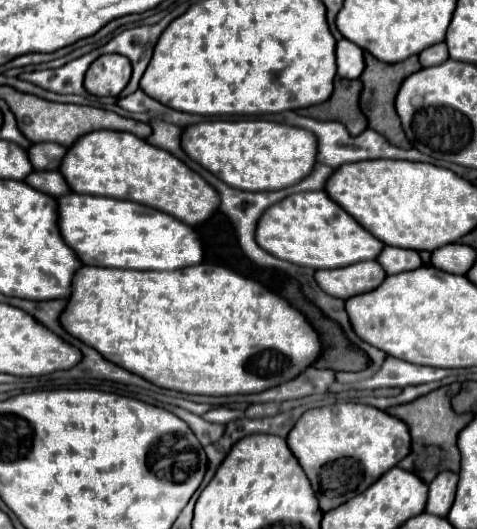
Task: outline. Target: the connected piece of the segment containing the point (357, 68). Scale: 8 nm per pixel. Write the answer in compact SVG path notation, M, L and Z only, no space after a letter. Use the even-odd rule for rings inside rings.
M340 39L336 43L336 65L338 75L344 79L358 79L364 71L364 57L362 49L348 39Z

